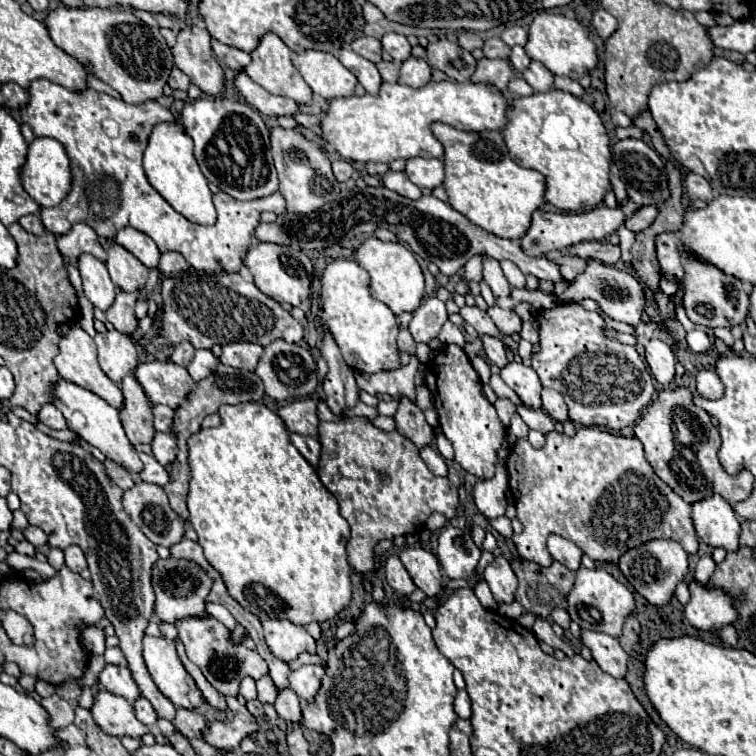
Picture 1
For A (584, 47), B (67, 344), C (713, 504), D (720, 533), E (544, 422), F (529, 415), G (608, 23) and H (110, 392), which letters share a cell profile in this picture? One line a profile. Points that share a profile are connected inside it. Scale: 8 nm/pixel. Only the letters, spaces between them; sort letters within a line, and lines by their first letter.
A
B H
C D
E F
G

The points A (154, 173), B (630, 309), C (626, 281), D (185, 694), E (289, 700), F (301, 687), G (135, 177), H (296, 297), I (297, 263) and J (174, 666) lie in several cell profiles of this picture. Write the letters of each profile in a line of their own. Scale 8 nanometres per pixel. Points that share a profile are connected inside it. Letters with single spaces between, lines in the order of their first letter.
A
B C
D J
E
F
G
H I

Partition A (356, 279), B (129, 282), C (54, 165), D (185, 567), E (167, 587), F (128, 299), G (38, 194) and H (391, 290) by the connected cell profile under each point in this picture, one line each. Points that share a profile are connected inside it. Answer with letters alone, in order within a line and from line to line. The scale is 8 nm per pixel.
A
B
C G
D E
F
H

